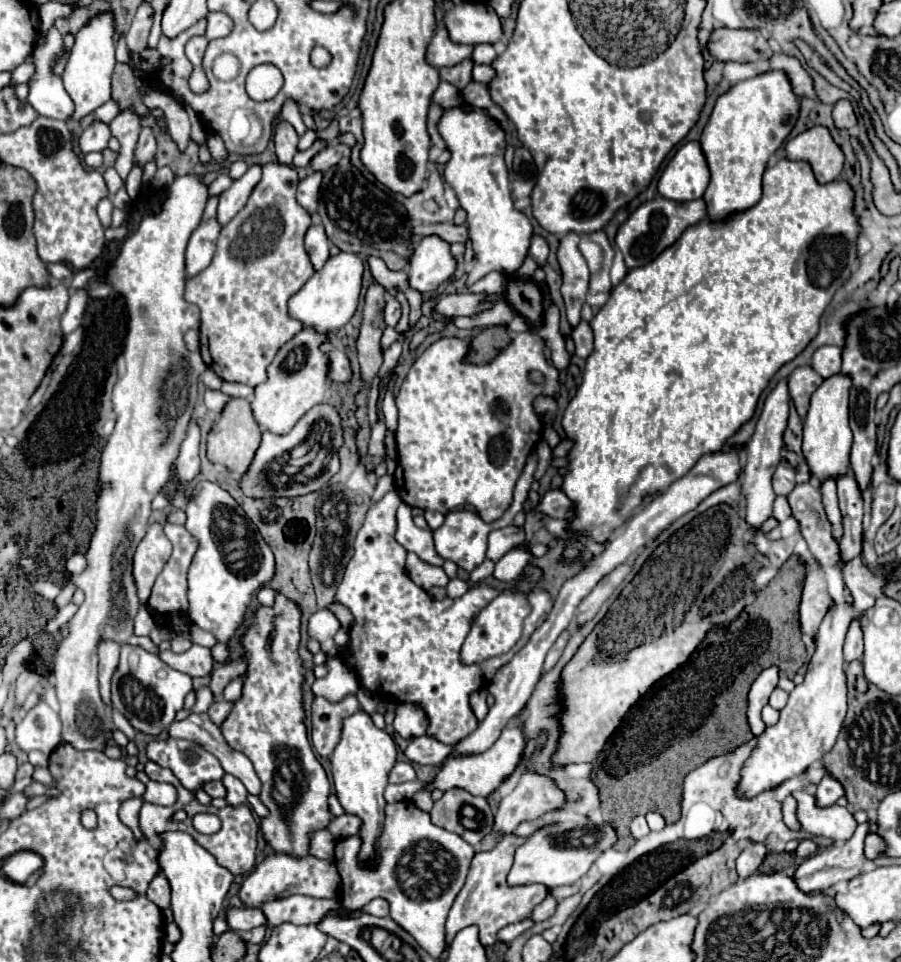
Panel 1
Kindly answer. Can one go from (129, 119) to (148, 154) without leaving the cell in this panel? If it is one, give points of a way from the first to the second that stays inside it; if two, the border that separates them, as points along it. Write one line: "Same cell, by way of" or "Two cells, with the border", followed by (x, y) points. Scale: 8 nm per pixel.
Two cells, with the border (135, 163), (136, 146), (138, 145), (138, 140), (142, 128), (145, 125)

